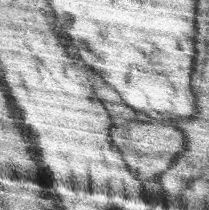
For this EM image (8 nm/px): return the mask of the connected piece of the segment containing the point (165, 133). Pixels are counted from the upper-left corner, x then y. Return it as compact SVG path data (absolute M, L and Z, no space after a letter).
M143 122L143 124L133 124L133 126L115 126L113 128L113 140L117 146L123 150L125 160L129 160L129 166L137 173L141 180L149 181L159 176L161 172L167 172L181 152L187 148L187 136L173 124L163 124L163 122Z

